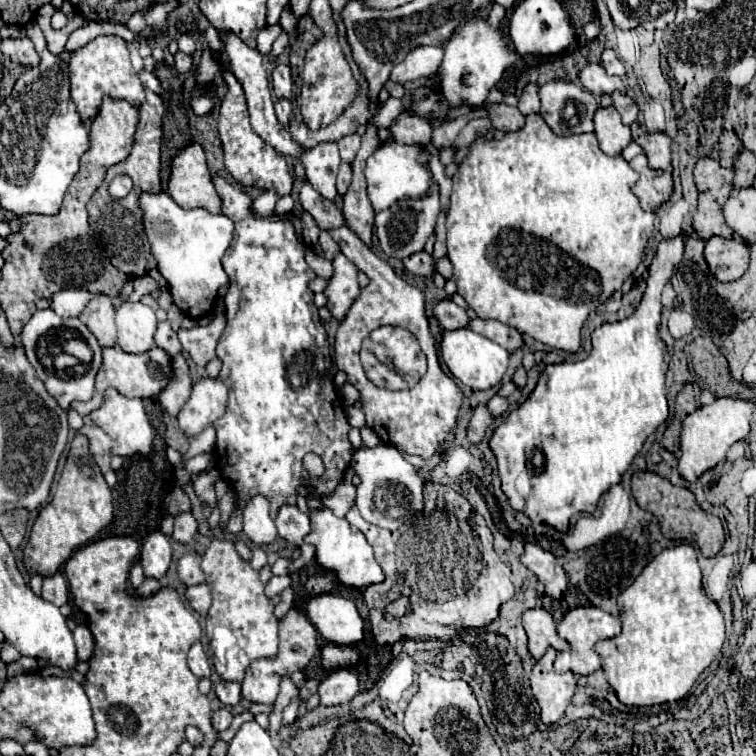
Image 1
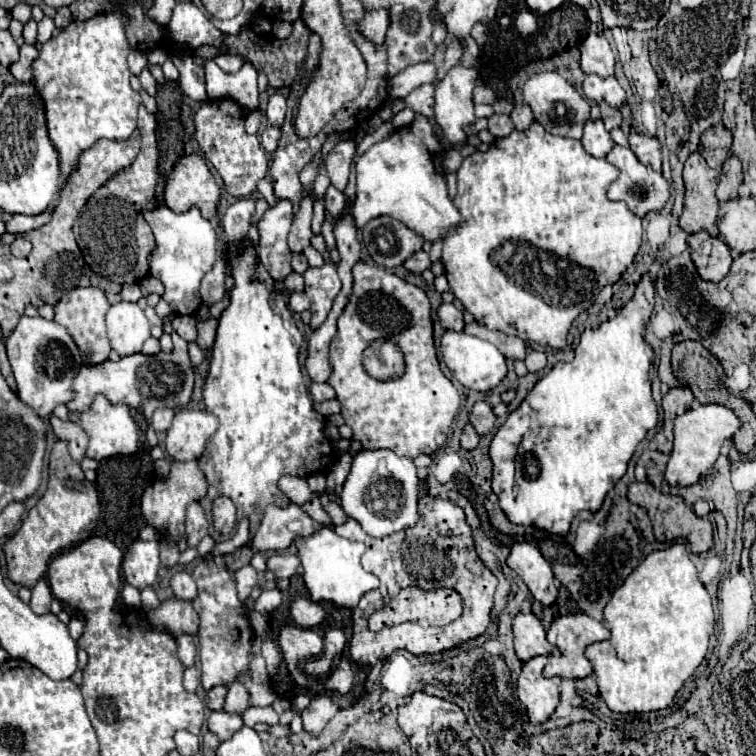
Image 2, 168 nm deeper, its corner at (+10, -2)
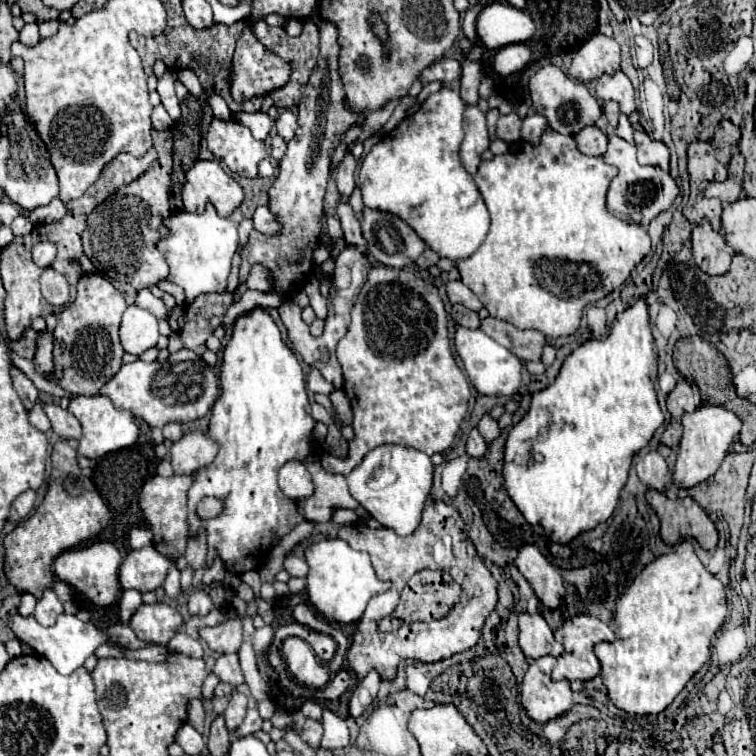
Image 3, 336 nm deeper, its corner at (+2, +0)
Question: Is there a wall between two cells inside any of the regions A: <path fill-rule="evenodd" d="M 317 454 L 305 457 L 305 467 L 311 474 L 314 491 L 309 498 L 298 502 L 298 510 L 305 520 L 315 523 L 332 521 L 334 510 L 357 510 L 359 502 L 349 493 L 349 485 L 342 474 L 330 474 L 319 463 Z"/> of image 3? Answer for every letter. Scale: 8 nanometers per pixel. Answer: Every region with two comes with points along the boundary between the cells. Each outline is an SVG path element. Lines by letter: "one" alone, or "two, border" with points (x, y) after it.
A: one

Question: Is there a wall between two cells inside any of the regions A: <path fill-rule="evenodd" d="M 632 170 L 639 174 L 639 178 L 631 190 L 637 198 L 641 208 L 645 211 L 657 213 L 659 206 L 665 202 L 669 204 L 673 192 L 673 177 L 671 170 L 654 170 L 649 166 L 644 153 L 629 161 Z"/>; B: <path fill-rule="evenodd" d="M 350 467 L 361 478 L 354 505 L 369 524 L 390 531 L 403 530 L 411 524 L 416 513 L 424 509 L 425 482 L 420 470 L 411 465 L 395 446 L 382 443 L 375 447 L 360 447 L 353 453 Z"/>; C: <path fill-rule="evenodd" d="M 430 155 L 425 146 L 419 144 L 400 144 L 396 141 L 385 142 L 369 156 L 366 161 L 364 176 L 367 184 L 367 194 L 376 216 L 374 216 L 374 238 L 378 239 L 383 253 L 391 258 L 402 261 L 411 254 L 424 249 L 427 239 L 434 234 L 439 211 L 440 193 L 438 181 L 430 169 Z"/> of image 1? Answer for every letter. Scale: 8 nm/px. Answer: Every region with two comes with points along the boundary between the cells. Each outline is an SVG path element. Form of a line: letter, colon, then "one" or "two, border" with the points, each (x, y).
A: one
B: one
C: two, border (436, 186), (433, 186), (425, 197), (400, 199), (376, 213)

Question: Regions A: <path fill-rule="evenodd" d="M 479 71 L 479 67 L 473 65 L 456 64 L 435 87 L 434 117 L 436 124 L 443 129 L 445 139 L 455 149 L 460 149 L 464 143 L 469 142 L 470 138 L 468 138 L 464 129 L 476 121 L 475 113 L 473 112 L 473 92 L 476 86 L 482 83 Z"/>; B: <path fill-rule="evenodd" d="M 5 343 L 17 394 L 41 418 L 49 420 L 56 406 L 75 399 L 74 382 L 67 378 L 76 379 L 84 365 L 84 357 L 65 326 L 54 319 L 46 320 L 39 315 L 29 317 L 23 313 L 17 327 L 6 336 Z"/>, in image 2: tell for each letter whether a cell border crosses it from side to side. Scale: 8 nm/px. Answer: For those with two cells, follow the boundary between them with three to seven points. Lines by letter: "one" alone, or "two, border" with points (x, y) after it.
A: one
B: one

